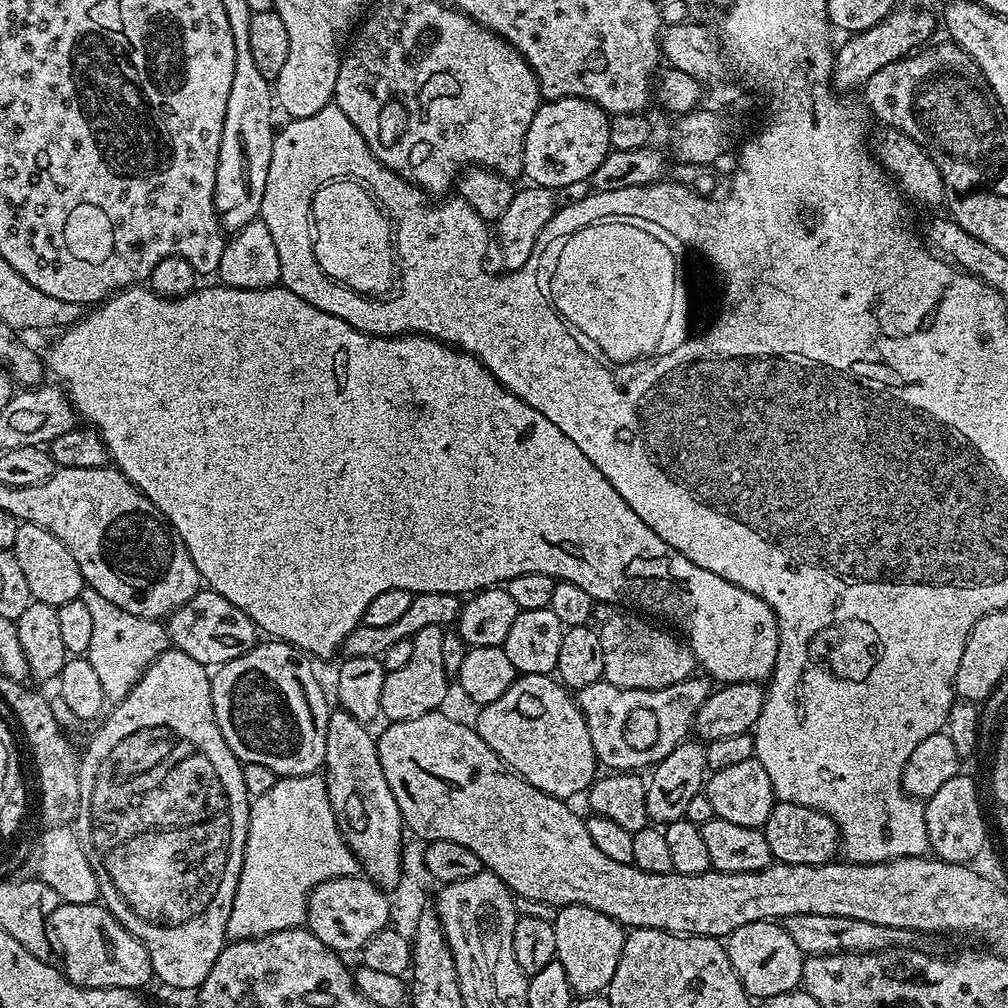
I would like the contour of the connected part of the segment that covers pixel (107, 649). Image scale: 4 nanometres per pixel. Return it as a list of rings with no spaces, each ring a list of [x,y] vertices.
[[[85,587],[80,593],[80,600],[86,602],[86,610],[90,613],[90,646],[86,653],[88,664],[94,666],[98,673],[105,701],[125,700],[144,671],[163,652],[169,651],[168,629],[158,626],[155,620],[147,620],[138,614],[122,610],[122,606],[114,606],[114,602],[102,598],[102,594],[93,588]]]

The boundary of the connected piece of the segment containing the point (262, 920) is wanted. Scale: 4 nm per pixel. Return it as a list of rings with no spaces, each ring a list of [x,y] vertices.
[[[320,774],[285,776],[277,779],[266,794],[251,801],[242,874],[238,878],[234,906],[230,910],[229,941],[252,940],[255,936],[301,927],[308,919],[308,896],[319,884],[339,876],[357,875],[356,855],[348,849],[348,843],[340,833],[324,781],[325,777]]]

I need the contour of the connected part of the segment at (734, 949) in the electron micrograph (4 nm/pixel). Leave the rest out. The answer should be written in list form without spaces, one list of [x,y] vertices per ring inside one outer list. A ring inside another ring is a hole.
[[[759,920],[738,926],[738,930],[727,937],[726,947],[730,962],[749,997],[767,998],[795,992],[801,987],[806,957],[798,950],[794,938],[786,934],[783,923]]]

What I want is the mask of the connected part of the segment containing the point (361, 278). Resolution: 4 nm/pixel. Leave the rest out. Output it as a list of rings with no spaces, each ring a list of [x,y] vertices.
[[[330,180],[323,184],[312,199],[310,219],[312,252],[330,278],[362,296],[380,298],[393,291],[398,280],[398,261],[392,225],[361,181]]]

